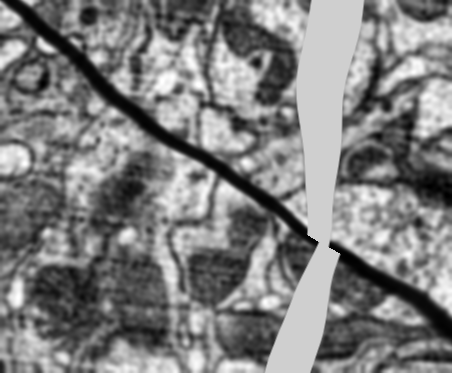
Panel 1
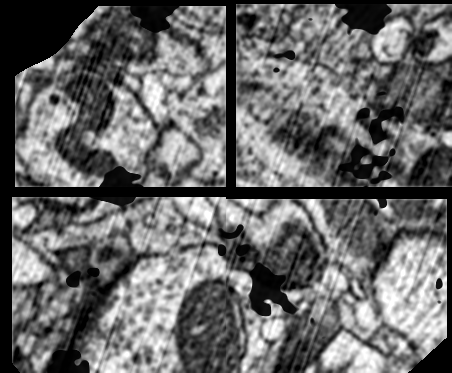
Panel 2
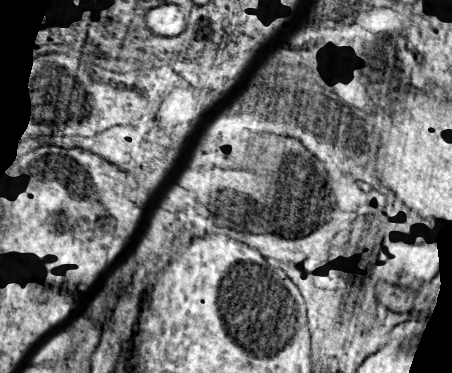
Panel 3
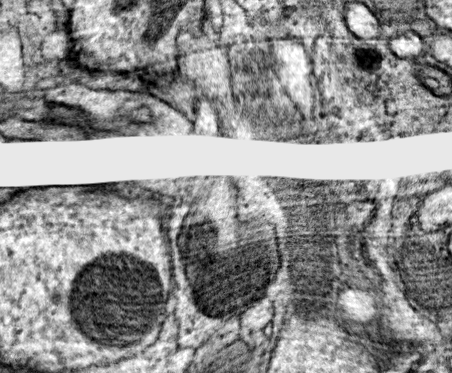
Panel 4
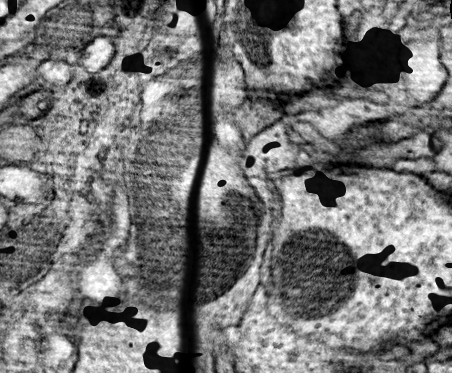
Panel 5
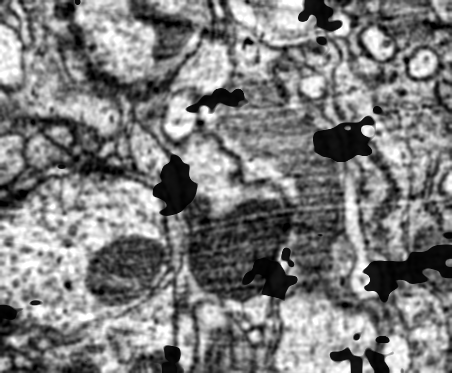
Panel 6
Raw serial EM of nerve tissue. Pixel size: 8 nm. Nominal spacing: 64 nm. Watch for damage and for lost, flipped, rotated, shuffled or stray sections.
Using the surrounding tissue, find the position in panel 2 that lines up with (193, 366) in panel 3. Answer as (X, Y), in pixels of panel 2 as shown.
(135, 348)

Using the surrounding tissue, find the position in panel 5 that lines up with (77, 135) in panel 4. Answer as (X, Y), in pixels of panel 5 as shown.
(361, 155)

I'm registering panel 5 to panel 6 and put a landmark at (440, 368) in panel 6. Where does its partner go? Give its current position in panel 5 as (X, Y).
(8, 365)

